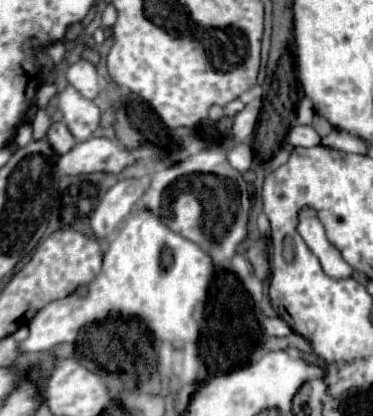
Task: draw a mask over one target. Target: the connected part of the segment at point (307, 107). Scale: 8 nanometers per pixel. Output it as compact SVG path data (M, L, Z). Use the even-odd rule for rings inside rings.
M303 98L297 106L297 122L299 124L311 124L315 116L315 110L313 110L313 102L309 98Z

